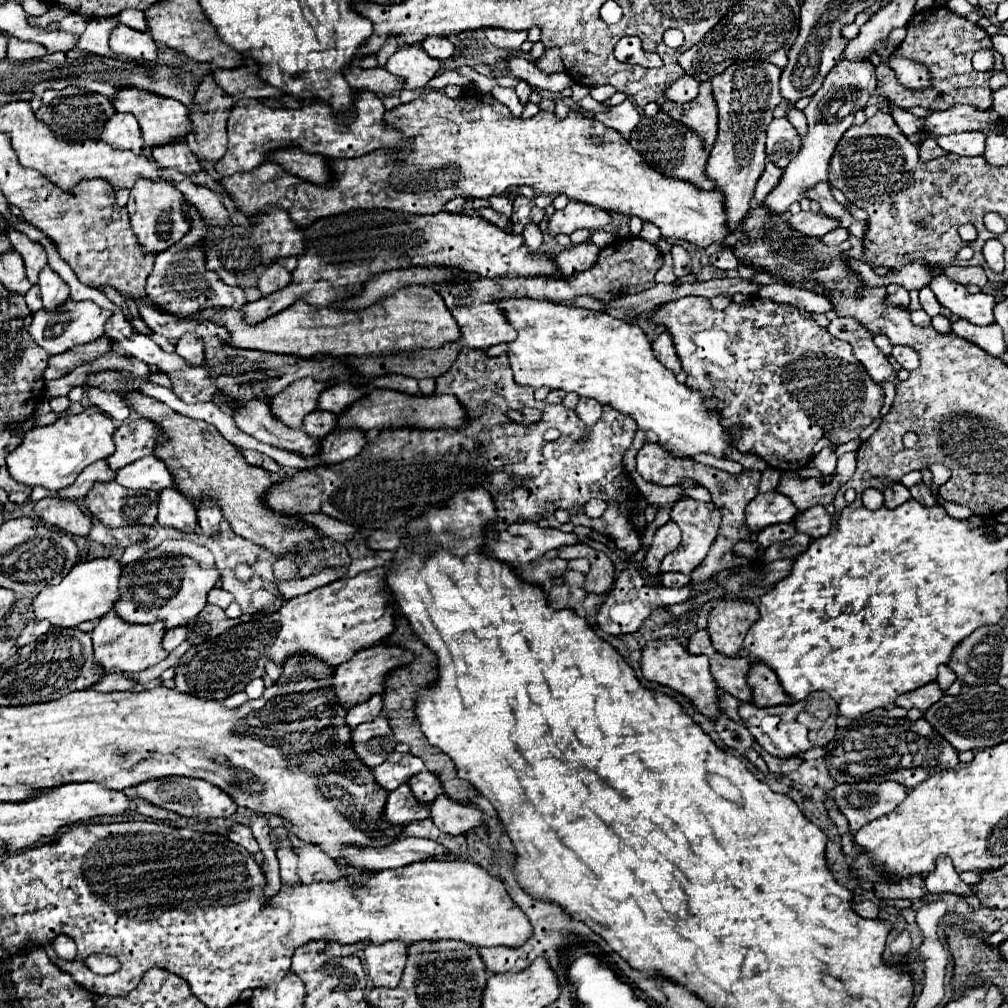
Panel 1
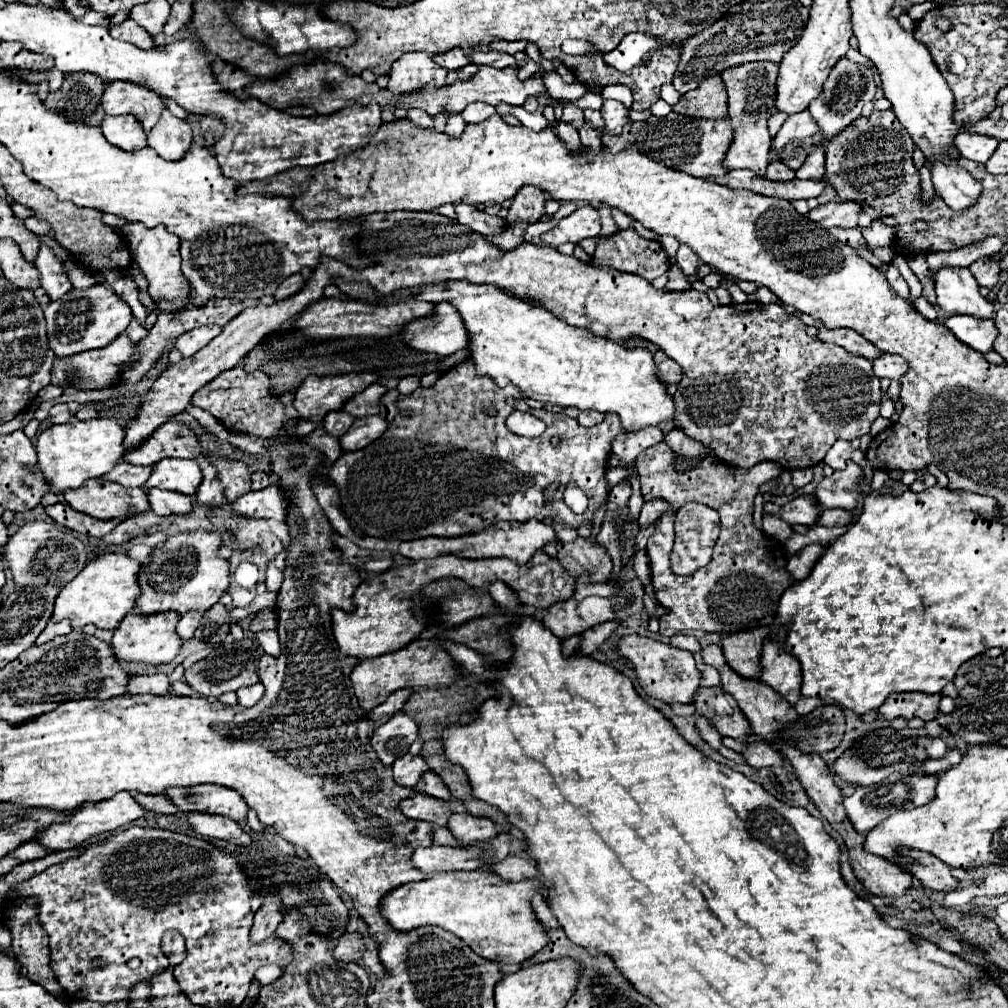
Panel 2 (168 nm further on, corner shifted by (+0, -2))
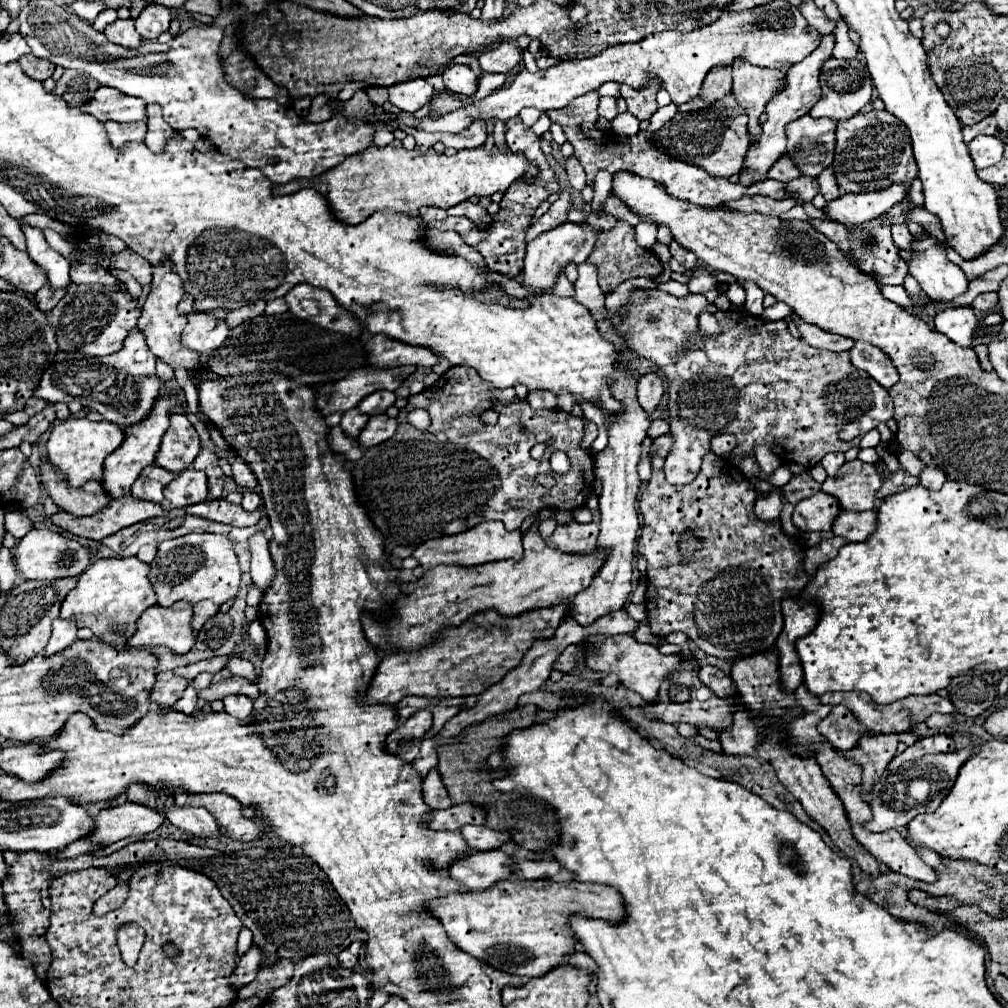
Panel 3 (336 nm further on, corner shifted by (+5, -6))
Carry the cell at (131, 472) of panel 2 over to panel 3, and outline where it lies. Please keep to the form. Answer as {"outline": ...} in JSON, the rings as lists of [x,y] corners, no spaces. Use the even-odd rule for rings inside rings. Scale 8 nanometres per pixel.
{"outline":[[[150,464],[150,466],[146,466],[144,470],[142,470],[142,474],[140,476],[146,476],[146,478],[154,478],[154,480],[158,480],[158,482],[162,482],[164,486],[168,486],[178,474],[174,474],[174,472],[168,472],[168,470],[164,470],[164,468],[160,468],[160,466],[154,466],[154,464]]]}

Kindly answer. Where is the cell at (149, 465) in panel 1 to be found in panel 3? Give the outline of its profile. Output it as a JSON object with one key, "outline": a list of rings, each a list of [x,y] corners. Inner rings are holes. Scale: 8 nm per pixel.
{"outline":[[[188,468],[164,488],[164,496],[174,508],[186,508],[190,504],[204,502],[208,498],[208,478],[204,472]]]}

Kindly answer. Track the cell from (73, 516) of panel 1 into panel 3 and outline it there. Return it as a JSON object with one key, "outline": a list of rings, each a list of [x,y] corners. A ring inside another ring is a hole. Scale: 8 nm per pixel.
{"outline":[[[126,494],[124,498],[108,502],[108,506],[104,506],[92,516],[74,516],[70,512],[58,512],[50,516],[50,520],[74,536],[102,540],[126,526],[166,514],[168,514],[166,506]]]}

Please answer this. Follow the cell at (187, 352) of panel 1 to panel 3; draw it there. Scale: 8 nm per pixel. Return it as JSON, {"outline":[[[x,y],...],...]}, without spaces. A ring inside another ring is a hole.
{"outline":[[[184,294],[182,302],[178,304],[178,310],[188,320],[182,338],[186,346],[192,346],[192,350],[196,350],[198,354],[208,356],[226,342],[228,324],[222,318],[216,318],[214,314],[196,310],[192,294]]]}

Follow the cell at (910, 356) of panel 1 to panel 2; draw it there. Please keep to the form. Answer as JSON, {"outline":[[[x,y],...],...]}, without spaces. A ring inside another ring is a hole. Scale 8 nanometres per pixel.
{"outline":[[[883,354],[881,358],[877,358],[875,362],[873,362],[873,370],[875,370],[875,376],[885,376],[885,378],[895,378],[895,380],[899,380],[905,372],[907,372],[907,362],[901,358],[901,356],[897,356],[897,354]]]}

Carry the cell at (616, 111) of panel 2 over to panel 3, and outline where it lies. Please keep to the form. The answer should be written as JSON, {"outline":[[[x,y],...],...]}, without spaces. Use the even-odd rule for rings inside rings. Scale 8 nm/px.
{"outline":[[[600,98],[600,106],[598,106],[598,114],[606,120],[612,120],[616,114],[618,114],[618,108],[616,108],[616,100],[614,98]]]}

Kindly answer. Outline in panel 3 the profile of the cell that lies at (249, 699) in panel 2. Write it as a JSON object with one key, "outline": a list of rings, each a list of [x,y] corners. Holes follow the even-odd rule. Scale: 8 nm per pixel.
{"outline":[[[228,696],[224,698],[224,712],[244,720],[252,712],[252,700],[246,696]]]}

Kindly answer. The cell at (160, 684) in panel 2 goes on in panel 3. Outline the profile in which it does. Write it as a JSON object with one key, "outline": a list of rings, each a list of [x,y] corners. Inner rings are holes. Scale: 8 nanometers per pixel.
{"outline":[[[172,676],[168,682],[162,682],[158,680],[156,686],[152,688],[152,694],[150,694],[150,700],[156,702],[156,704],[168,704],[168,706],[174,706],[180,698],[182,698],[182,692],[186,690],[186,686],[190,684],[190,680],[186,678],[180,678],[180,676]]]}

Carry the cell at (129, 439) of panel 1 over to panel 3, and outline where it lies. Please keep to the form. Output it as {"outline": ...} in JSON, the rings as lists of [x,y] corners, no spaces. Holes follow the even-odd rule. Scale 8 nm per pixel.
{"outline":[[[172,414],[170,428],[162,438],[162,446],[154,464],[170,472],[182,472],[190,468],[200,448],[200,436],[186,414]]]}

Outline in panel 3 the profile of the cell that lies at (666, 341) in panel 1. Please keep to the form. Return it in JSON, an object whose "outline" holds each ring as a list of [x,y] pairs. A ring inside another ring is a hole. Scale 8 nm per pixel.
{"outline":[[[644,374],[638,380],[638,392],[642,392],[642,408],[646,414],[652,414],[664,396],[664,382],[658,374]]]}

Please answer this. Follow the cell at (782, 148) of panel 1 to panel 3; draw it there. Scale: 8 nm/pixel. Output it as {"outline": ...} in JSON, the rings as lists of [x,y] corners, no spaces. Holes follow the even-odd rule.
{"outline":[[[802,116],[788,124],[788,156],[802,174],[818,176],[834,162],[836,122],[830,118]]]}

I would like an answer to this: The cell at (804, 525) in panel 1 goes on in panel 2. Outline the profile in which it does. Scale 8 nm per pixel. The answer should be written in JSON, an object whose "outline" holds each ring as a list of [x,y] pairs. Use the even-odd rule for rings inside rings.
{"outline":[[[841,508],[823,510],[819,514],[819,520],[817,520],[817,524],[821,524],[821,526],[843,526],[843,524],[849,524],[849,522],[851,522],[851,512],[841,510]]]}

